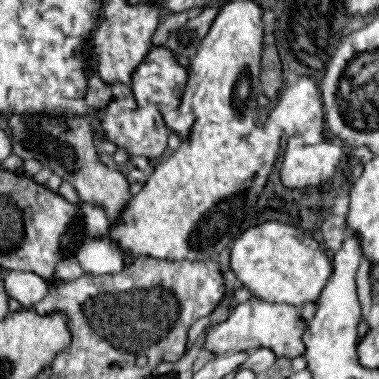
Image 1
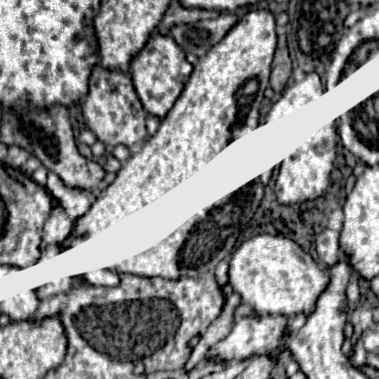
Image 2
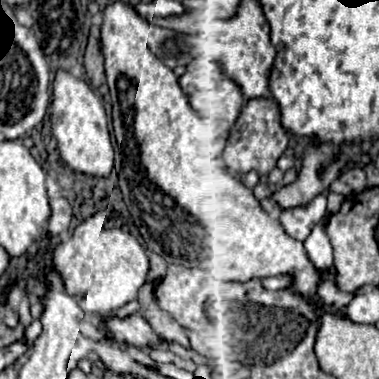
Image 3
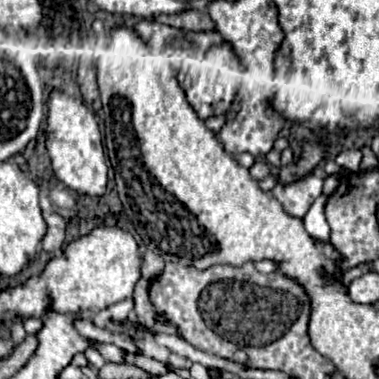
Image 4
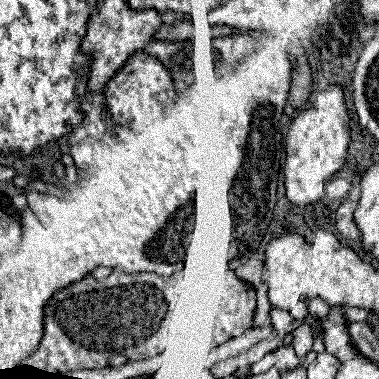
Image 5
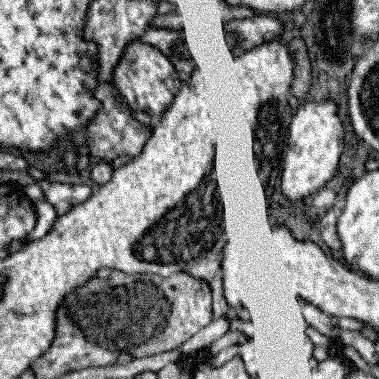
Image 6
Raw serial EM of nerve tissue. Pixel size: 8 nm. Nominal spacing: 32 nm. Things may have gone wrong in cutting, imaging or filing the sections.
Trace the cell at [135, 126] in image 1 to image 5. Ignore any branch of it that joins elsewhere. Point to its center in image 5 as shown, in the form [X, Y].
[93, 143]

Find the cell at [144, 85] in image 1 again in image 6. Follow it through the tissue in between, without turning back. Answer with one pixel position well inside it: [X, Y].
[146, 80]

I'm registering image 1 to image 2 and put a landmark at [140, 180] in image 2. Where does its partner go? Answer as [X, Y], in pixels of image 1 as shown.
[163, 193]

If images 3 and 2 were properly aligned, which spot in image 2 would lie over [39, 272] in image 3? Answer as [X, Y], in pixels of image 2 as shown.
[344, 296]

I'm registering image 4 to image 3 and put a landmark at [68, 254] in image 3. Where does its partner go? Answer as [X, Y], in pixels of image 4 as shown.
[60, 271]

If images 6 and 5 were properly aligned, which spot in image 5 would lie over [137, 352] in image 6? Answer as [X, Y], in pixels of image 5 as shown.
[130, 354]

